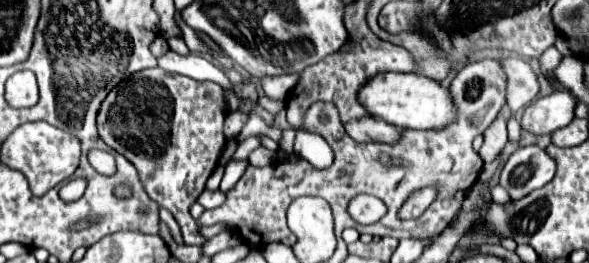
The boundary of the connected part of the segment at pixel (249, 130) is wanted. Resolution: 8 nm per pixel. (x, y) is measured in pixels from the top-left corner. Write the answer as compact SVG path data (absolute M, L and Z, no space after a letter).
M250 114L248 116L248 122L246 122L246 126L242 128L242 134L244 136L254 136L254 134L266 134L266 136L270 136L272 140L280 140L280 128L272 128L272 126L268 126L258 114Z

